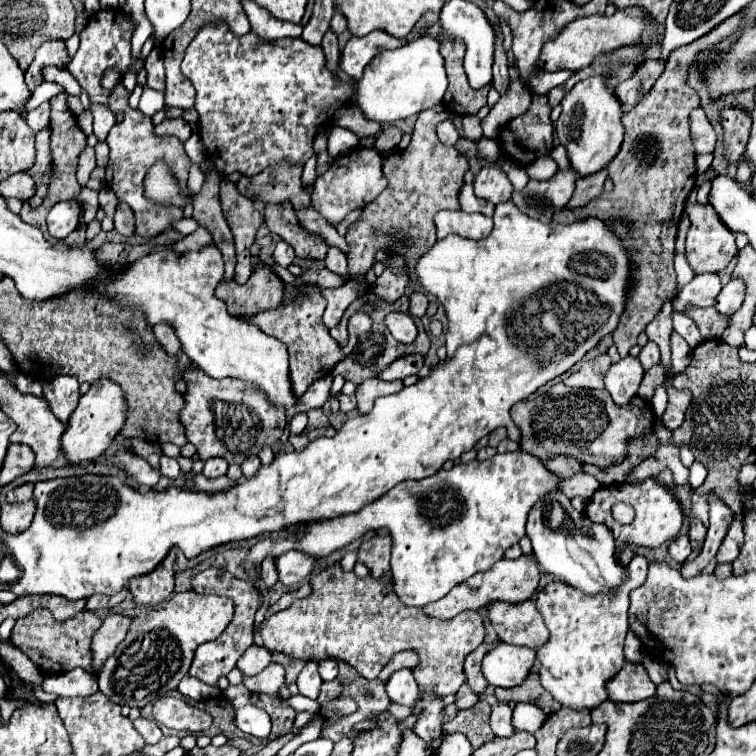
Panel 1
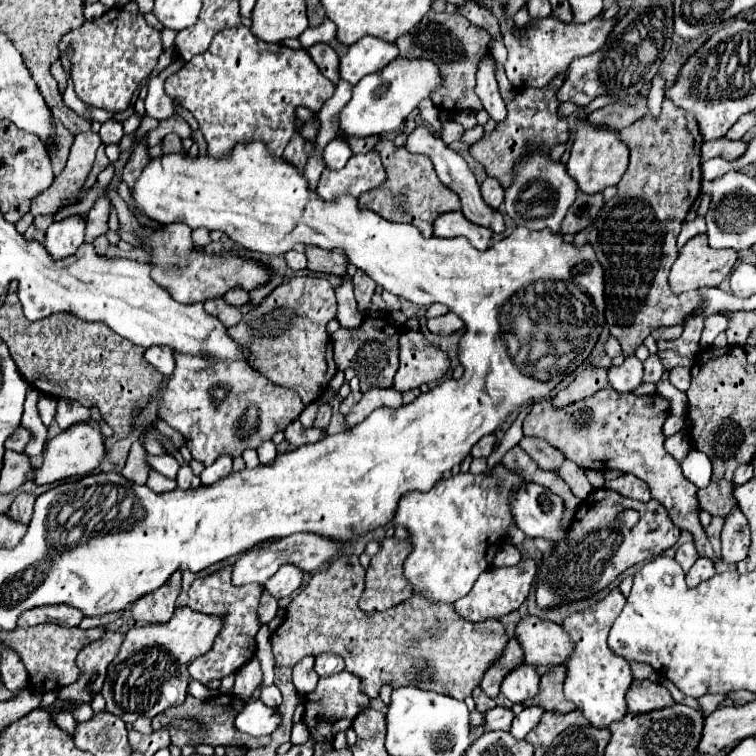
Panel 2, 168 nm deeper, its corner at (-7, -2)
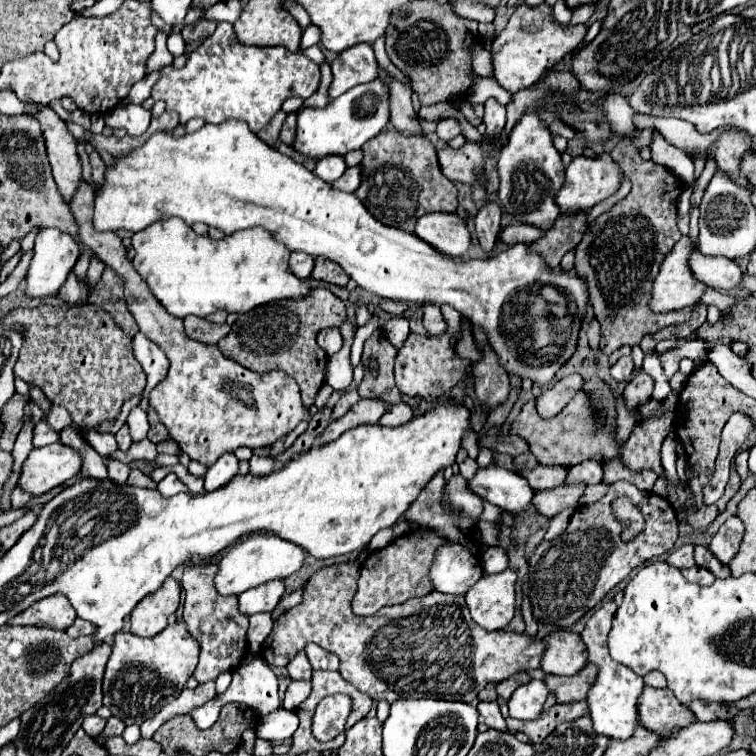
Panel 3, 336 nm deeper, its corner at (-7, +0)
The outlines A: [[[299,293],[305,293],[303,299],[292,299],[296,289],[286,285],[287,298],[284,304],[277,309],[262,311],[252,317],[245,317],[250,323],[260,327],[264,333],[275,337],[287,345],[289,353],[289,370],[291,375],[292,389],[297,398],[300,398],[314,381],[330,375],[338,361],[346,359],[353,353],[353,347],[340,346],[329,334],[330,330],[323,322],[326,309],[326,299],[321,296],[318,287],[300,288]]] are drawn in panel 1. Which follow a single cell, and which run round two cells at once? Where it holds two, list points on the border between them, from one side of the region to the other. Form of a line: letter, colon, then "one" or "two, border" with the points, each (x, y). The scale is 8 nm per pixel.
A: one

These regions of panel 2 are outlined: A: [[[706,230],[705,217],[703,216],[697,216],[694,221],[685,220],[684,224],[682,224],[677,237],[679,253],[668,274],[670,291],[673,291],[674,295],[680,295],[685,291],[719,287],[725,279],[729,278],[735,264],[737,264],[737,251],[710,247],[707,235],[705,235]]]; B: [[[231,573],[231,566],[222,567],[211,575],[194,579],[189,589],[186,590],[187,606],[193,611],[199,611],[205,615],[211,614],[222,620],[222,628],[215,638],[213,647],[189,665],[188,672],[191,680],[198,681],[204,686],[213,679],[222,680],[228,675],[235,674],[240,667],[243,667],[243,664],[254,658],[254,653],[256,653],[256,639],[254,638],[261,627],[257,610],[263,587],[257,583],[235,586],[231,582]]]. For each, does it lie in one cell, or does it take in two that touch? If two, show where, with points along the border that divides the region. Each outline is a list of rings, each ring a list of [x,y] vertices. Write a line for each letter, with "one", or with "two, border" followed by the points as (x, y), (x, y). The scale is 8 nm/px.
A: two, border (704, 234), (699, 233), (692, 236), (679, 248)
B: one

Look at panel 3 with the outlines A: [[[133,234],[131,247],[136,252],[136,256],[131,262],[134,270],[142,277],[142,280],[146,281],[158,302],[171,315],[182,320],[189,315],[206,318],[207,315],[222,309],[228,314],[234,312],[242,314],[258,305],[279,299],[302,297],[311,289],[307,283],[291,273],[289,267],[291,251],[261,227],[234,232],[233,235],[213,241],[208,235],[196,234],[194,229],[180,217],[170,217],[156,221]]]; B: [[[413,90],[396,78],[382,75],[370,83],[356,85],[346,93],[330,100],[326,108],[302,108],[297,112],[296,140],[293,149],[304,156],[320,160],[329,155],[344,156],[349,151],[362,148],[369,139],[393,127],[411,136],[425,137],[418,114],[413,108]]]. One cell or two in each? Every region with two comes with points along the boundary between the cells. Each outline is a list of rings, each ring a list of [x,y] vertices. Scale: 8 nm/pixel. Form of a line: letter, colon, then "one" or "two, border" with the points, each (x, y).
A: one
B: two, border (384, 75), (390, 101), (388, 122), (390, 126)

